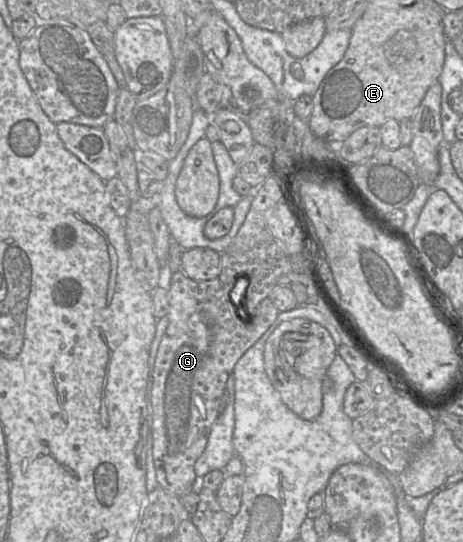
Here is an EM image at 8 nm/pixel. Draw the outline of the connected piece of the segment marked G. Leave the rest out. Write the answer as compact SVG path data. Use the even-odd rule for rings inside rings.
M182 270L172 274L168 290L169 325L160 342L153 370L152 405L152 455L158 486L171 495L181 498L198 489L200 478L194 471L195 462L204 452L211 427L225 406L225 389L229 376L242 355L253 346L278 317L279 311L266 298L257 308L254 317L239 313L241 299L236 302L226 295L218 278L195 281Z

